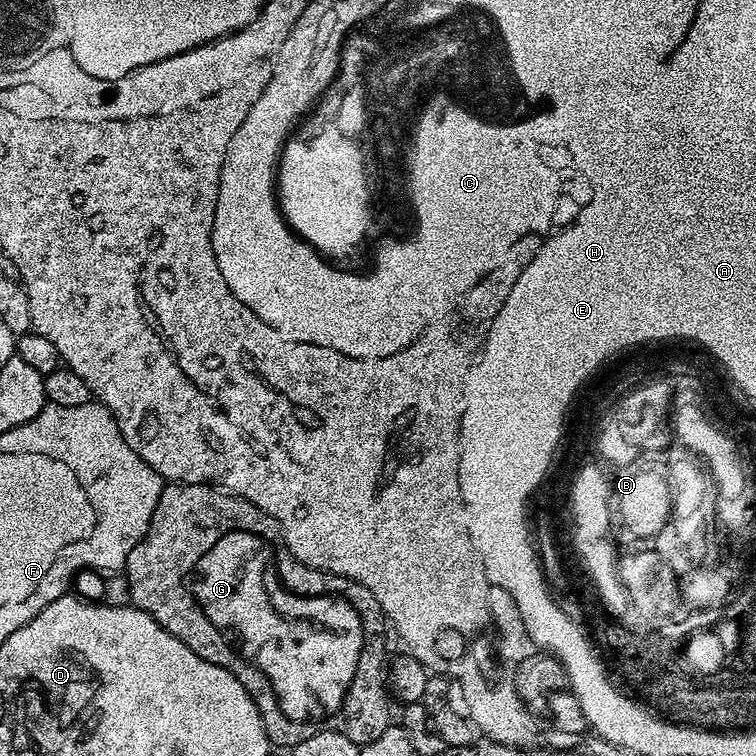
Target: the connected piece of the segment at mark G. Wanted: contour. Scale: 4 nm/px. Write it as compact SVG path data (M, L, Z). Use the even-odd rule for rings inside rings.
M169 483L160 495L160 501L152 515L147 534L144 535L143 540L138 542L138 546L134 546L134 550L130 550L123 571L128 572L128 596L132 599L129 601L135 607L150 614L150 618L154 618L154 622L158 622L158 626L162 626L170 634L174 634L174 638L178 638L187 648L194 650L194 654L198 654L206 662L227 668L229 672L234 674L234 678L238 678L240 687L246 693L247 699L258 706L264 729L273 745L281 744L284 750L288 750L291 749L292 745L302 742L302 738L310 738L310 734L318 734L322 730L338 730L342 734L346 734L346 738L350 738L350 742L363 746L374 742L393 723L392 712L388 709L390 693L386 683L386 656L384 658L386 615L380 609L374 594L368 589L367 583L347 580L345 576L335 576L333 572L319 572L316 568L311 568L306 566L304 562L295 560L288 553L288 547L284 545L284 535L280 532L279 522L241 496L231 495L219 487L207 484ZM336 590L338 590L338 596L342 592L348 594L352 598L352 602L358 606L358 610L362 614L360 622L362 622L364 646L366 646L366 648L362 648L362 652L356 660L352 676L350 678L342 676L342 688L338 688L340 678L332 680L332 676L334 676L332 666L336 666L336 640L328 640L328 602L338 602ZM224 636L240 636L240 640L236 640L236 644L228 644L228 640L224 640Z

